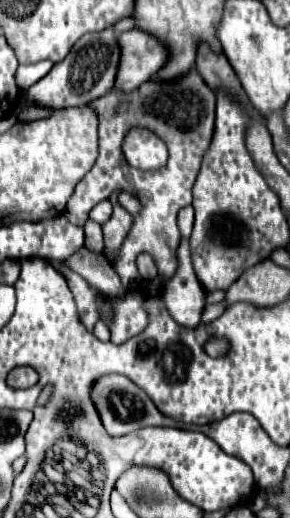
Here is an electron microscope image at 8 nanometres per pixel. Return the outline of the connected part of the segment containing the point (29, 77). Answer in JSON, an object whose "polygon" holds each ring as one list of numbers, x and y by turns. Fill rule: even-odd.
{"polygon":[[42,60,36,64,20,64,18,72,16,72,16,84,20,90,28,90,34,82,38,82,40,78,44,78,52,68,50,60]]}

